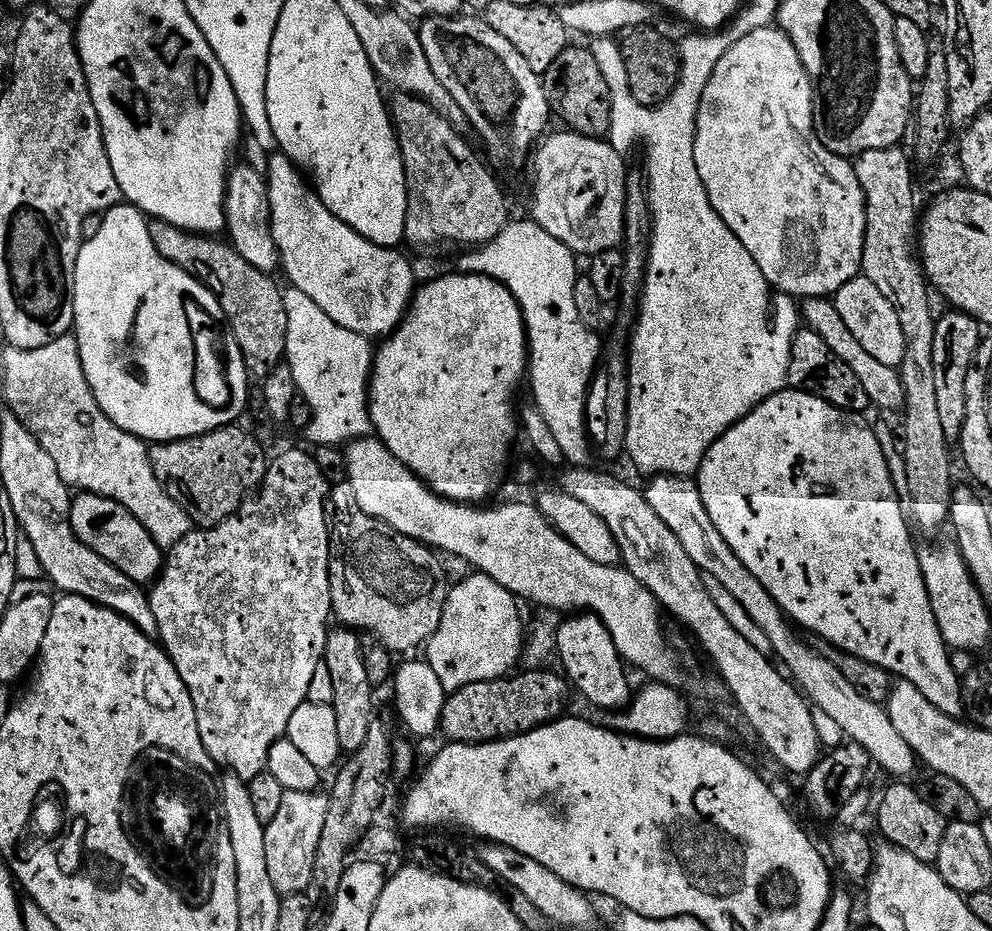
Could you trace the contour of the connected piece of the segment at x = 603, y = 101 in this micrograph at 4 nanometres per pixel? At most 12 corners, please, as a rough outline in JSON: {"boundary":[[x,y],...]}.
{"boundary":[[569,43],[542,73],[553,113],[603,137],[610,94],[591,47]]}

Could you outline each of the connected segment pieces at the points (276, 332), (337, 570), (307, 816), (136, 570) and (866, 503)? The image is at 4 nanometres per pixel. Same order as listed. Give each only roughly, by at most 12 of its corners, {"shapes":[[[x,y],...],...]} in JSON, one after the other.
{"shapes":[[[148,220],[150,242],[220,300],[244,366],[285,359],[281,285],[227,239]],[[330,488],[332,616],[408,654],[436,632],[441,557]],[[286,790],[264,826],[281,897],[310,882],[327,795]],[[77,491],[74,534],[136,584],[156,579],[162,549],[116,500]],[[785,386],[694,483],[789,620],[964,712],[863,415]]]}

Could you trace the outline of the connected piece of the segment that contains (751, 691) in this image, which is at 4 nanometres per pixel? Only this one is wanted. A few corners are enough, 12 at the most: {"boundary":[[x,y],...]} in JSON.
{"boundary":[[592,466],[559,491],[610,526],[623,567],[696,635],[769,754],[809,772],[809,701],[726,622],[643,491]]}

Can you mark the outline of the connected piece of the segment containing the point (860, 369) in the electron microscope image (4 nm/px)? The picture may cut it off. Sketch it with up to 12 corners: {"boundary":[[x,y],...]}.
{"boundary":[[807,297],[802,320],[854,370],[869,405],[903,405],[899,371],[846,330],[829,297]]}

